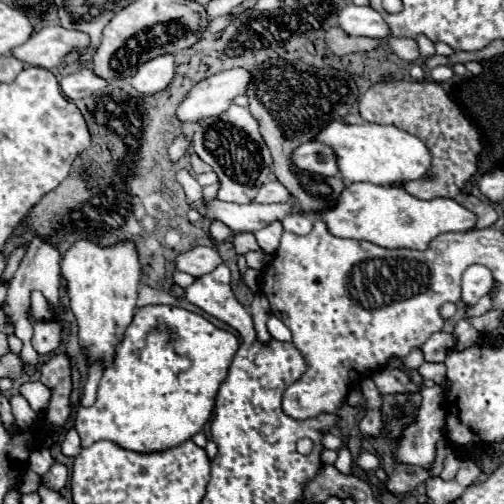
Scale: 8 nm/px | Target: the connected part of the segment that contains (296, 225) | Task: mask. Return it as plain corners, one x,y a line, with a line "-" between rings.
301,214
301,216
287,216
283,220
283,228
287,232
297,234
297,236
307,236
311,232
311,228
313,228
313,218
305,216
305,214

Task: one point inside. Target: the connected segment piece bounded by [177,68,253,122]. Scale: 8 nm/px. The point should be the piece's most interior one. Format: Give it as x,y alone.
212,96

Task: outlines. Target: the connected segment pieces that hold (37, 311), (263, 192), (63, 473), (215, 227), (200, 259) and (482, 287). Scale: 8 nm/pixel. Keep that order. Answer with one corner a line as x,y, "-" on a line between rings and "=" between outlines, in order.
37,290
31,292
31,308
33,308
33,314
35,314
37,320
55,320
55,312
49,310
47,300
=
275,180
275,182
263,184
259,188
259,194
257,194
255,200
261,202
261,204
269,204
269,202
289,202
291,200
291,194
289,194
289,190
279,180
=
55,462
47,474
43,474
43,484
51,490
63,490
67,486
67,476
69,476
69,470
65,464
61,462
=
213,220
213,222
209,224
207,232
209,232
209,236
211,236
211,240
213,240
215,244
227,242
227,240
229,240
229,236
231,236
231,228
229,228
229,226
225,226
225,224
223,224
223,222
219,222
219,220
=
195,246
193,250
181,252
175,258
175,268
179,272
187,272
195,278
209,274
213,268
217,268
217,264
221,264
221,258
219,258
217,250
209,248
209,246
=
469,266
463,272
461,302
465,306
475,306
491,290
491,284
493,284
493,276
485,266

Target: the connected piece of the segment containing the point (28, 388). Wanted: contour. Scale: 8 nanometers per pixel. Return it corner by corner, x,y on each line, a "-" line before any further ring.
27,382
27,384
23,384
19,388
19,392
27,398
27,402
33,408
35,414
41,416
41,414
47,412
47,406
49,406
49,400
51,400
53,392
45,384
41,384
41,382

